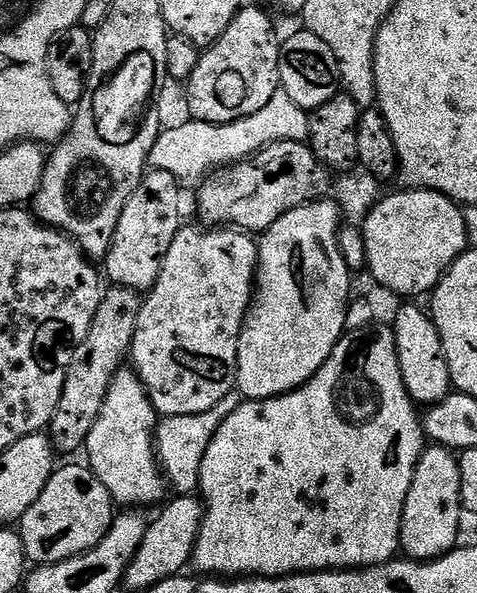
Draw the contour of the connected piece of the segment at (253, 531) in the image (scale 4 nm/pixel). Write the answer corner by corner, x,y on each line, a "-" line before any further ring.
378,325
366,326
360,330
349,330
337,341
335,349
330,353
330,357
324,362
322,369
318,369
318,373
314,373
314,377
310,382
302,384
296,391
288,391
285,395
275,395
273,399
254,399
241,402
240,407
234,409
234,413
230,413
230,417
226,417
226,421
222,421
222,425
214,433
214,437
206,449
206,455
202,457
198,495
202,500
204,516
200,522
200,532
196,538
196,547
192,550
192,563
200,567
252,567
251,574
256,577
298,575
310,571
355,571
365,567
377,567
383,563
390,563
397,558
400,551
400,526
402,525
402,513
406,505
406,493
410,493
410,485
414,481
414,469
418,465
421,453
425,450
426,436
422,426
422,419
418,414
417,404
412,402
406,385
402,381
402,369
398,365
398,353
396,352
395,330
391,326
378,327

